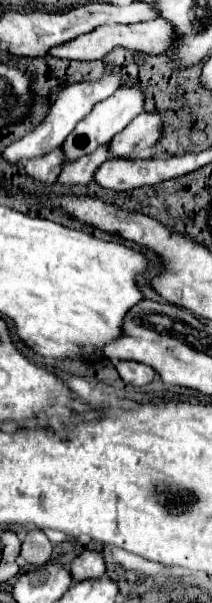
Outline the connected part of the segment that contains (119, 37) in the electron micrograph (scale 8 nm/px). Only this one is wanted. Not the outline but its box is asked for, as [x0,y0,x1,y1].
[48,18,172,60]

